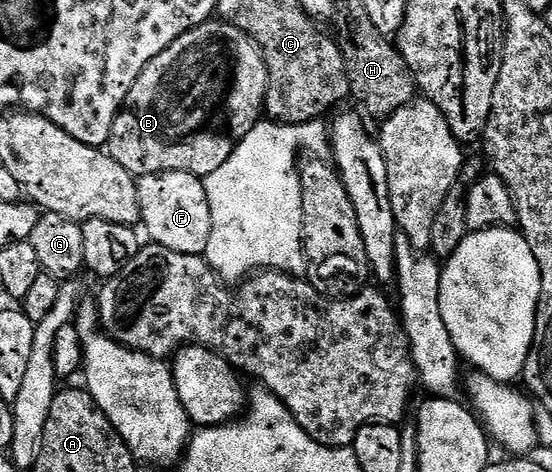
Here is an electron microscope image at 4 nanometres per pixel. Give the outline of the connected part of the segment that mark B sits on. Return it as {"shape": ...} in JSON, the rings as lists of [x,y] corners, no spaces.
{"shape":[[[209,21],[182,33],[134,81],[128,100],[110,129],[106,150],[122,169],[137,177],[154,173],[190,173],[201,177],[222,169],[230,153],[243,141],[246,133],[261,122],[268,88],[268,66],[260,46],[242,29],[223,21]]]}

